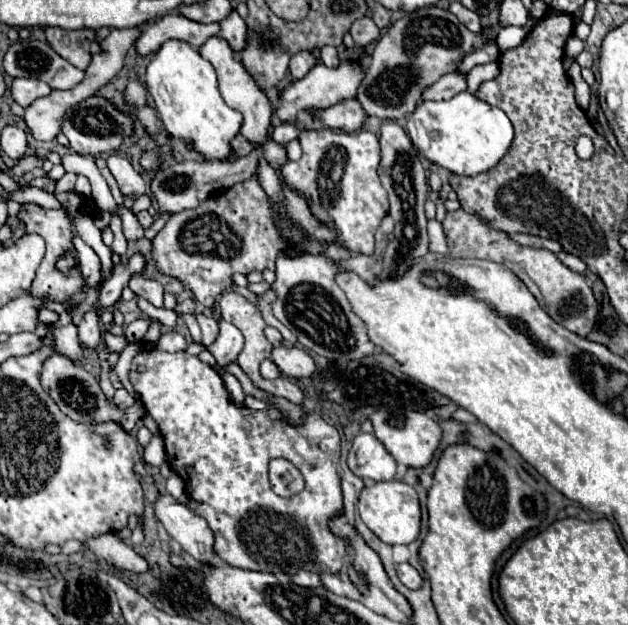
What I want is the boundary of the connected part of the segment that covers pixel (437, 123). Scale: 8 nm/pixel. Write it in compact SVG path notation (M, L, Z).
M468 91L448 101L422 101L408 119L408 135L414 147L432 163L456 175L478 175L492 169L512 143L512 123L498 107L480 101Z

